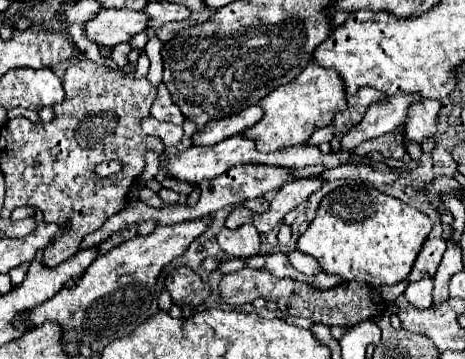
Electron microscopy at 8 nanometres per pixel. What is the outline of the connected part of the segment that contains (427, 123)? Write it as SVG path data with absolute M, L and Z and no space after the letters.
M421 100L411 108L411 118L405 124L405 138L409 142L421 144L427 138L433 138L437 132L437 114L439 114L441 102L437 100Z

